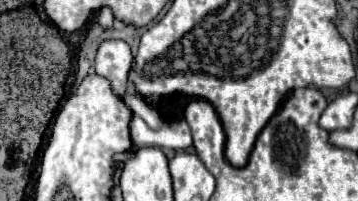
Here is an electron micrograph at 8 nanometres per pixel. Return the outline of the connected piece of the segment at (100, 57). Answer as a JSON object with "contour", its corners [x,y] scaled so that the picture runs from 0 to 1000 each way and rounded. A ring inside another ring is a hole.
{"contour":[[[288,204],[271,254],[265,343],[271,373],[293,383],[310,413],[310,443],[327,483],[355,463],[355,363],[366,343],[372,274],[349,204]]]}

